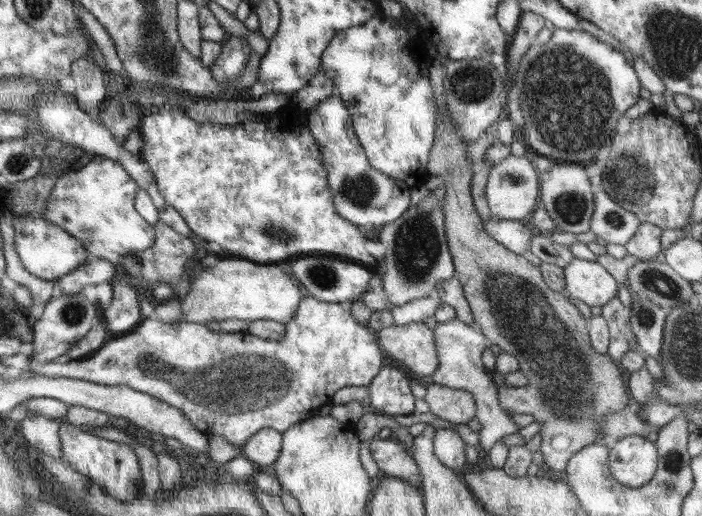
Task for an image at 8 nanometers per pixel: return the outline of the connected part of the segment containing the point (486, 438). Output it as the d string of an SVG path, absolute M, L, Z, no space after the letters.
M454 319L446 324L438 323L434 327L435 342L438 346L439 370L432 375L434 384L444 385L446 388L455 388L471 392L475 396L478 404L478 414L476 418L481 422L482 428L478 432L480 436L480 447L482 455L482 466L487 466L487 453L498 442L501 442L504 436L514 434L521 430L515 422L509 417L506 410L499 401L499 392L494 382L492 371L486 370L481 356L486 349L486 336L479 330L475 324L466 324L460 320Z

